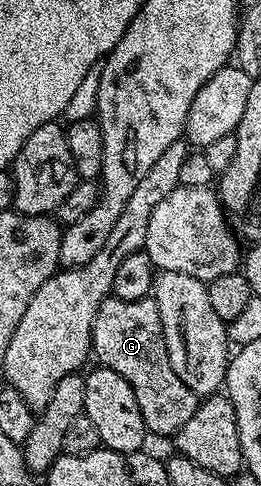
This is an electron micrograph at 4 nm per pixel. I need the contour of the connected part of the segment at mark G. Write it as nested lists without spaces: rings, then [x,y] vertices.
[[[107,298],[99,305],[99,313],[95,313],[95,321],[93,322],[93,350],[92,354],[97,355],[96,362],[100,366],[107,369],[115,369],[115,373],[119,373],[119,377],[123,377],[123,381],[127,381],[131,385],[131,389],[135,393],[135,401],[139,401],[139,413],[143,413],[143,421],[145,422],[145,430],[150,436],[153,435],[169,435],[176,436],[179,429],[183,429],[183,425],[187,425],[187,421],[191,421],[191,417],[197,412],[199,406],[199,397],[191,389],[187,389],[187,385],[183,385],[183,381],[179,381],[179,373],[175,373],[175,369],[171,369],[171,357],[167,353],[167,345],[163,337],[163,325],[159,321],[159,305],[155,305],[153,298],[140,299],[139,301],[123,301],[122,299]]]

